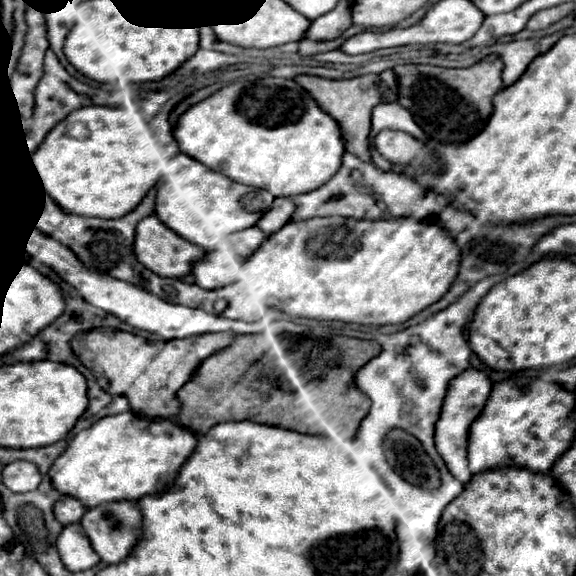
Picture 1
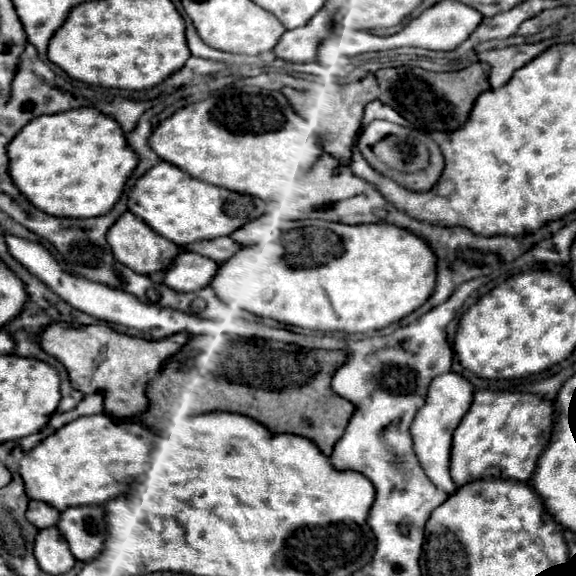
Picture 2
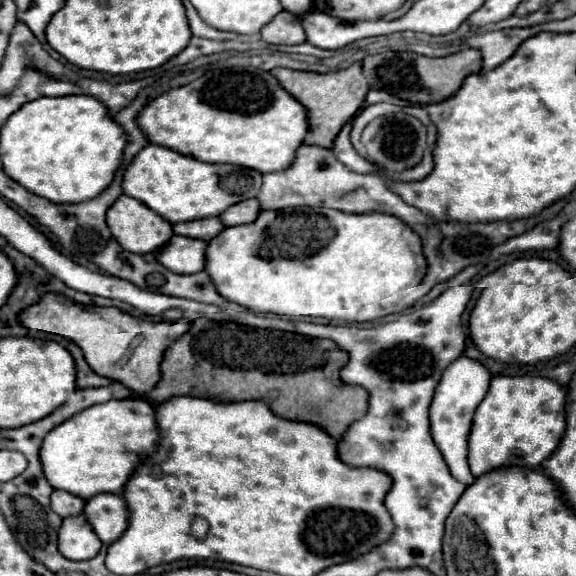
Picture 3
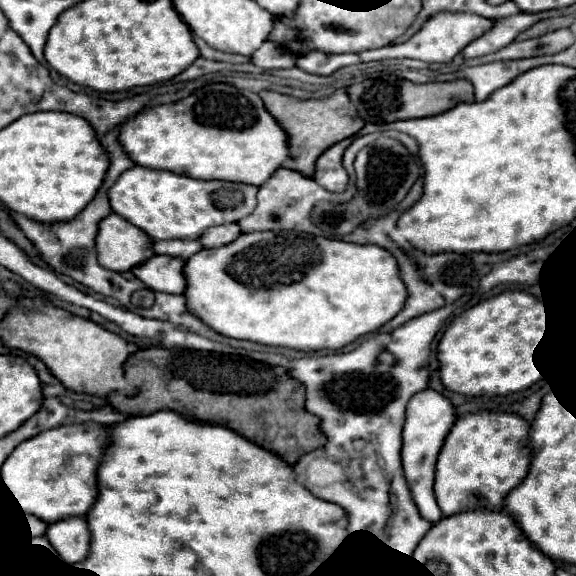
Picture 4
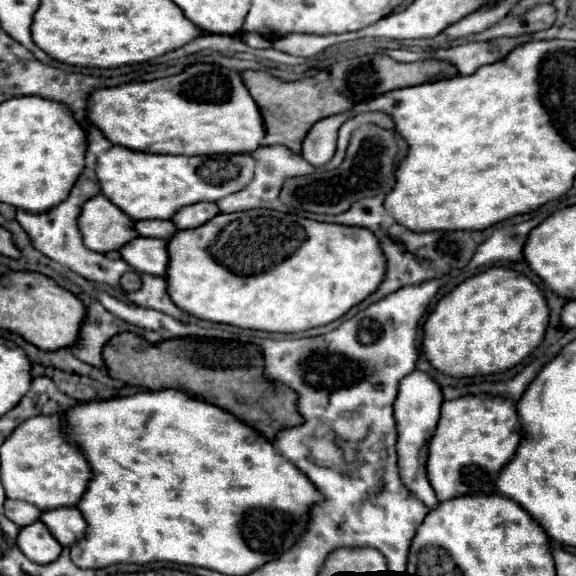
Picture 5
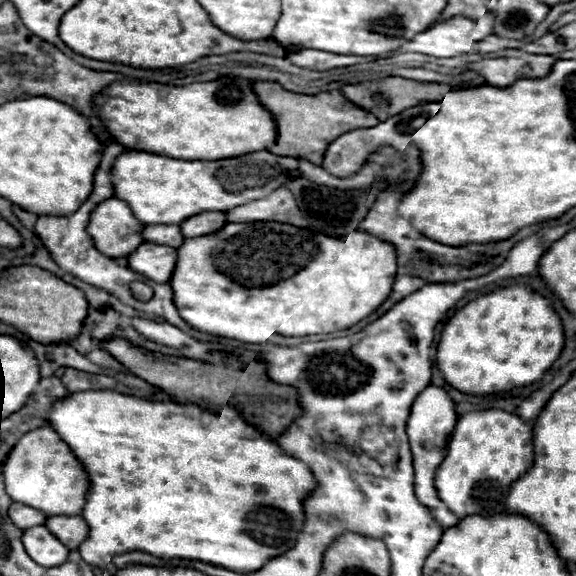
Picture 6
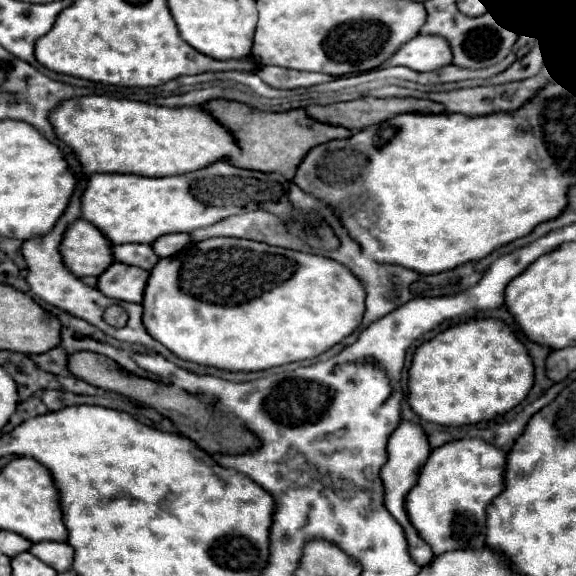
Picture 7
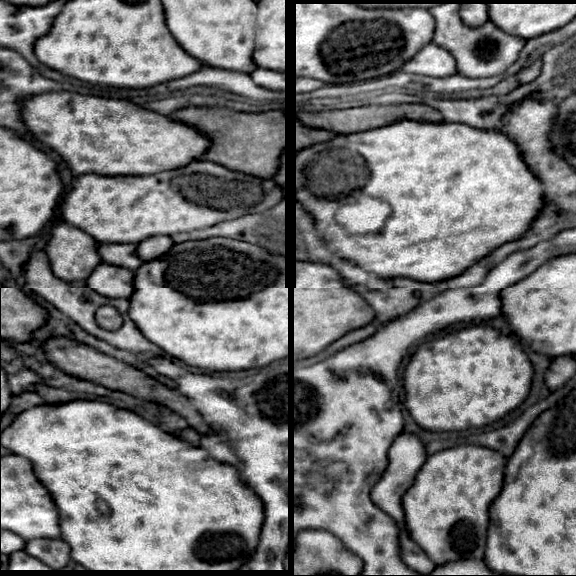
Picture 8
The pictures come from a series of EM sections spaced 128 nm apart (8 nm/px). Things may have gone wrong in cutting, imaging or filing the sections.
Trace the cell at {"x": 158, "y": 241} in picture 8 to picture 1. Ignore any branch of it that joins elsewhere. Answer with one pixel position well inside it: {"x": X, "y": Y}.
{"x": 280, "y": 215}

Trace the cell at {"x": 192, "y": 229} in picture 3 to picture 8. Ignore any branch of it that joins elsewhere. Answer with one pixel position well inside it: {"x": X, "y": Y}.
{"x": 119, "y": 255}

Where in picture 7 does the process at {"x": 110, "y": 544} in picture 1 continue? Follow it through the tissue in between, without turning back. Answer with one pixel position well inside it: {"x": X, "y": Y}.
{"x": 59, "y": 556}

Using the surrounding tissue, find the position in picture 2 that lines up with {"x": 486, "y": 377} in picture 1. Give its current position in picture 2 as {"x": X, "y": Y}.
{"x": 477, "y": 377}

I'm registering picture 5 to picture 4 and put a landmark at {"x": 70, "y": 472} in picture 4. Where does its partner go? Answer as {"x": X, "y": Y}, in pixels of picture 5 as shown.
{"x": 69, "y": 451}

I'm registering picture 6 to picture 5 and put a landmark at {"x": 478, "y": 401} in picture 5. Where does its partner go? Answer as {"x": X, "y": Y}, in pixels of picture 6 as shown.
{"x": 501, "y": 408}

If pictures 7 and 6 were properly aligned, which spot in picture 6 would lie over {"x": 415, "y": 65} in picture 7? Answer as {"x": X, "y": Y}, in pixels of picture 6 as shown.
{"x": 437, "y": 53}

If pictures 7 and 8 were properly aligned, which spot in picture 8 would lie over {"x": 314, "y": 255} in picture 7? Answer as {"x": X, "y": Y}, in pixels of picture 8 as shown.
{"x": 321, "y": 258}

